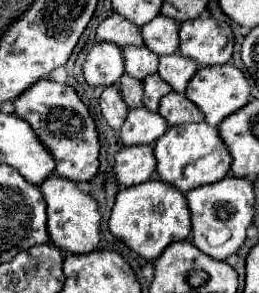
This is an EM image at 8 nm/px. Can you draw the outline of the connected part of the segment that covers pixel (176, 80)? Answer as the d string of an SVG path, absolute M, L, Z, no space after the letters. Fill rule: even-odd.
M180 53L174 55L164 55L160 57L160 65L158 65L158 75L178 93L186 91L186 83L192 79L192 75L196 73L198 65L192 59L182 57Z

